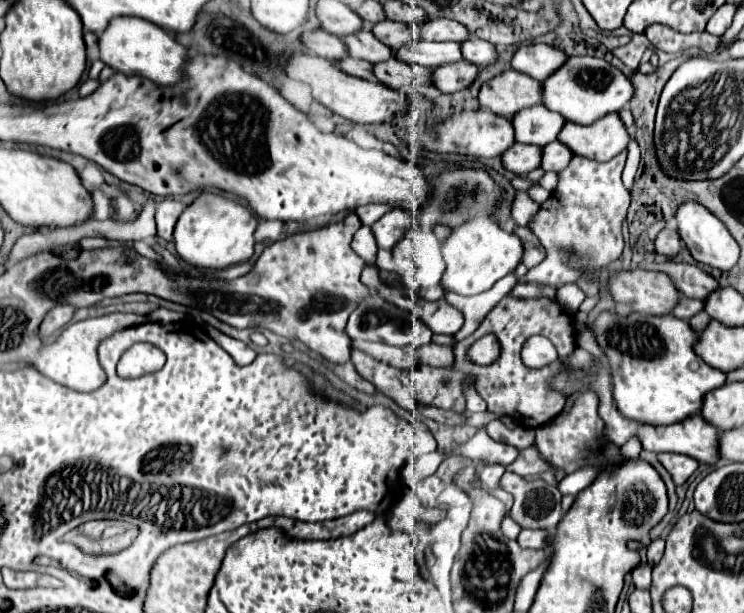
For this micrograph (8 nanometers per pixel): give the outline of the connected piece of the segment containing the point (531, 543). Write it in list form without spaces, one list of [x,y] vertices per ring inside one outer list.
[[[521,530],[517,542],[523,548],[545,548],[545,530]]]

